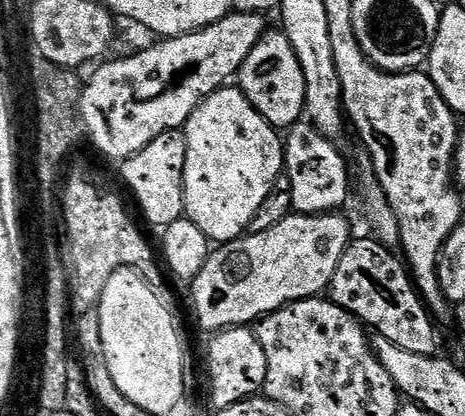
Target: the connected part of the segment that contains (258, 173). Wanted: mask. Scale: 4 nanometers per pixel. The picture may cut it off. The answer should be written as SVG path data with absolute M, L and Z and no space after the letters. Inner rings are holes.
M224 86L218 92L214 92L212 96L207 96L196 106L193 114L186 122L185 135L187 137L187 153L185 154L185 170L183 171L183 211L186 219L192 220L197 226L197 230L201 230L201 234L205 234L207 239L212 242L226 242L239 239L240 236L244 235L252 227L255 215L261 210L262 203L269 198L271 192L276 190L279 178L284 175L285 140L281 135L280 129L273 127L269 122L265 122L265 118L261 118L261 114L253 106L253 102L249 102L249 98L245 98L245 94L238 86Z

